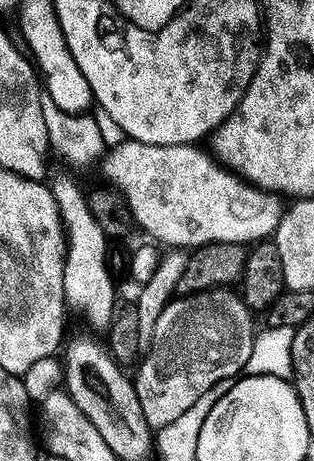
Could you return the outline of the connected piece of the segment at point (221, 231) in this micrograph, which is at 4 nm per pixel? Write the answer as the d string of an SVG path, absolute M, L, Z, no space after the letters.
M126 140L111 147L102 159L104 178L108 181L105 183L124 197L133 223L139 229L141 226L150 237L157 238L152 239L157 243L165 242L165 247L195 248L211 242L255 244L271 239L286 209L285 203L280 203L283 202L281 195L245 182L227 166L220 165L207 149L204 151L200 148L196 144L159 146Z

